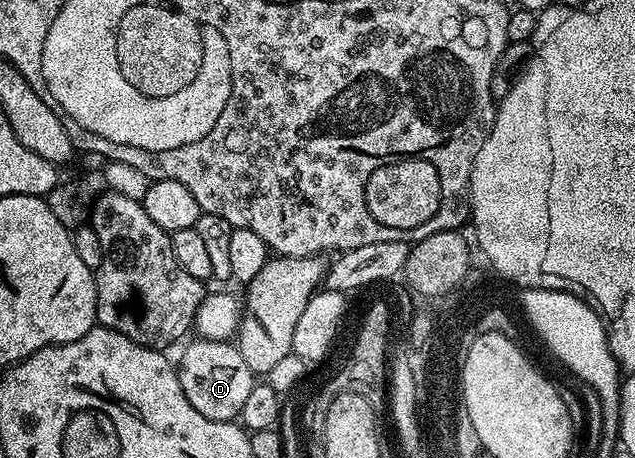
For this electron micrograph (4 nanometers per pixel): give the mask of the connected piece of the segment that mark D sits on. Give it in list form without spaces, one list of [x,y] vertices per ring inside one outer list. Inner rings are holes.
[[[195,337],[193,341],[185,343],[187,346],[182,354],[182,363],[179,361],[176,366],[180,388],[184,388],[184,396],[188,396],[188,404],[192,404],[192,408],[196,408],[200,416],[208,416],[208,420],[228,422],[237,419],[240,408],[244,408],[244,399],[247,398],[248,392],[252,392],[256,375],[248,368],[248,364],[244,364],[244,356],[240,356],[237,345],[229,341],[213,342],[199,337]]]

